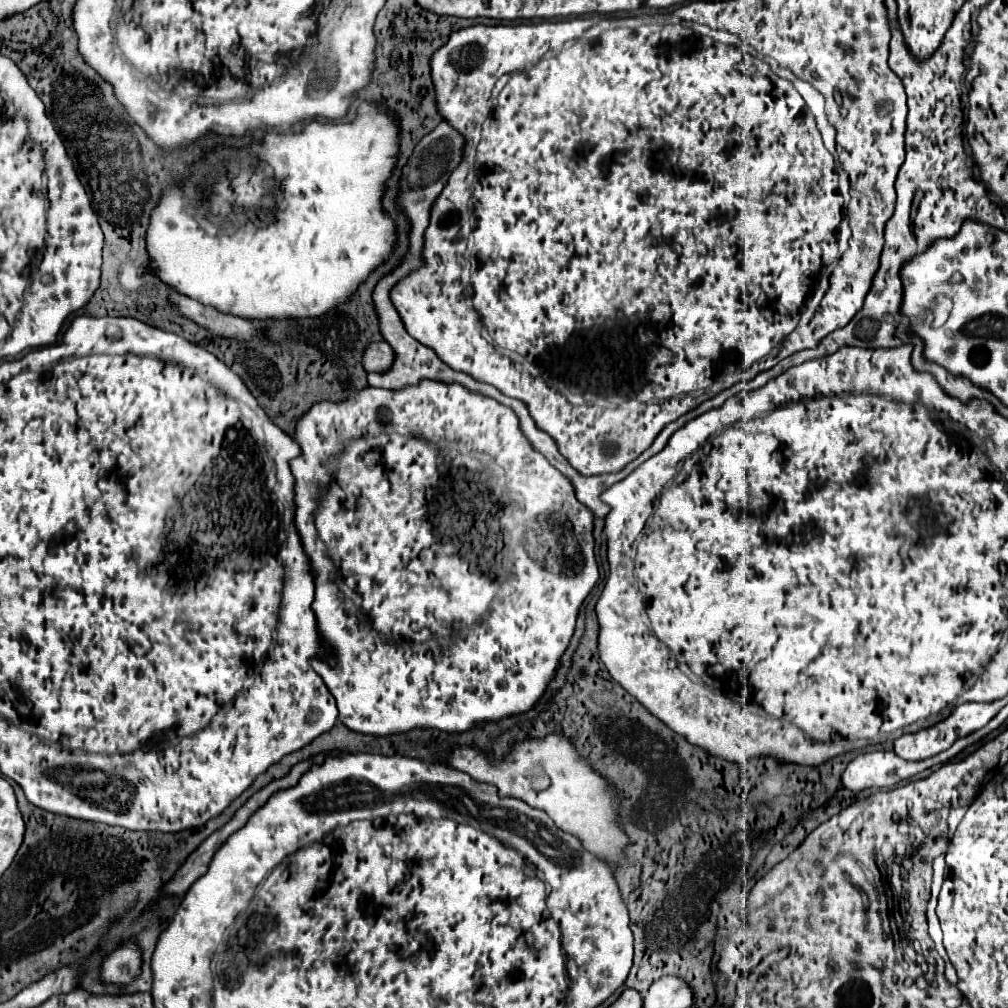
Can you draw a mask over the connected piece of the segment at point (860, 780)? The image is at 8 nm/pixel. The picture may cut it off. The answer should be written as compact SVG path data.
M987 726L987 728L983 728L983 730L977 730L977 732L969 734L967 738L957 740L949 750L945 750L945 752L941 752L941 754L937 754L937 756L931 756L931 758L927 758L927 760L921 760L921 762L907 762L907 760L895 756L893 752L869 752L869 754L859 754L859 756L847 766L847 770L843 772L843 788L851 790L851 792L861 792L861 790L867 790L867 788L889 788L889 786L897 786L899 780L911 780L913 776L917 776L917 774L921 774L921 772L925 772L925 770L929 770L929 768L933 768L933 766L941 766L941 764L949 762L949 760L955 758L963 748L971 746L971 744L979 742L983 736L987 736L987 734L991 732L991 728L993 728L993 726Z

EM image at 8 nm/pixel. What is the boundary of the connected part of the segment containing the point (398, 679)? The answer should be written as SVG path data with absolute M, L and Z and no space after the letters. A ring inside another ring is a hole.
M423 380L423 382L421 382L421 384L417 384L417 386L409 386L409 388L403 388L403 390L383 390L383 388L365 388L365 390L361 390L361 392L357 392L357 394L355 394L355 396L351 396L351 398L349 398L349 400L345 400L345 402L337 402L337 404L335 404L335 402L327 402L327 400L325 400L325 402L317 402L317 404L313 404L313 406L311 406L311 410L309 410L309 412L307 412L307 414L305 414L305 416L301 416L301 418L299 418L299 422L297 422L297 428L295 428L295 438L297 438L297 442L299 442L299 446L301 446L301 450L303 450L303 454L301 454L301 456L299 456L299 458L295 458L295 460L291 460L291 470L293 470L293 476L295 476L295 480L297 480L297 486L295 486L295 492L297 492L297 496L295 496L295 502L297 502L297 514L295 514L295 524L297 524L297 530L299 530L299 534L301 534L301 538L303 538L303 546L305 546L305 552L307 552L307 554L309 554L309 556L311 556L311 562L313 562L313 572L315 572L315 580L317 580L317 584L315 584L315 586L317 586L317 592L315 592L315 602L313 602L313 610L315 610L315 616L317 616L317 622L319 622L319 634L321 634L321 636L323 636L323 640L325 640L325 642L327 642L327 644L329 644L329 646L331 646L331 648L333 648L333 652L335 652L335 656L337 656L337 666L335 666L335 668L329 668L329 664L327 664L327 662L323 662L323 660L313 660L313 670L315 670L315 672L317 672L317 674L319 674L319 676L321 676L321 678L323 678L323 682L325 682L325 684L327 684L327 688L329 688L329 692L331 692L331 694L333 694L333 698L335 698L335 702L337 702L337 710L339 710L339 720L341 720L341 722L343 722L343 724L345 724L345 726L347 726L347 728L349 728L349 730L355 730L355 732L361 732L361 734L375 734L375 736L387 736L387 734L397 734L397 732L407 732L407 730L413 730L413 728L437 728L437 730L443 730L443 732L465 732L465 730L469 730L469 728L471 728L471 726L473 726L473 724L475 724L475 722L483 722L483 720L499 720L499 718L503 718L503 716L511 716L511 714L521 714L521 712L527 712L527 710L531 710L531 708L533 708L533 706L535 706L535 704L537 704L537 700L539 700L539 698L541 698L541 696L543 696L543 692L545 692L545 688L547 688L547 684L549 684L549 682L551 682L551 680L553 680L553 676L555 676L555 670L557 670L557 666L559 666L559 658L561 658L561 654L563 654L563 652L565 652L565 648L567 648L567 646L569 646L569 640L571 640L571 636L573 636L573 630L575 630L575 620L577 620L577 614L579 614L579 606L581 606L581 604L583 604L583 600L585 600L585 596L587 596L587 594L589 594L589 592L591 592L591 588L593 588L593 586L595 586L595 582L597 582L597 580L599 580L599 570L597 570L597 562L595 562L595 554L593 554L593 544L595 544L595 542L593 542L593 514L591 514L591 510L589 510L589 508L585 508L585 506L581 506L581 504L577 504L577 500L575 500L575 490L573 490L573 486L571 486L571 484L569 484L569 482L567 482L567 478L565 478L565 476L563 476L563 474L561 474L561 472L559 472L559 470L555 470L555 468L553 468L553 466L551 466L551 464L549 464L549 462L547 462L547 460L545 460L545 458L543 458L543 454L539 454L539 452L535 452L535 450L533 450L533 446L531 446L531 444L529 444L529 442L527 442L527 438L525 438L525 436L523 436L523 434L521 434L521 428L519 428L519 420L517 420L517 416L515 416L515 414L513 414L513 410L509 410L509 408L507 408L507 406L503 406L503 404L497 404L497 402L495 402L495 400L493 400L493 398L485 398L485 396L481 396L481 394L471 394L471 392L469 392L469 390L467 390L467 388L463 388L463 386L459 386L459 384L443 384L443 382L425 382L425 380ZM347 438L359 438L359 440L351 440L351 442L347 442L347 444L345 444L345 452L343 452L343 454L341 454L341 456L339 456L339 472L337 472L337 484L333 484L333 486L331 486L331 492L329 492L329 494L327 494L327 496L325 496L325 500L323 500L323 502L319 502L319 510L317 510L317 486L321 486L321 484L322 484L322 485L324 485L324 486L325 486L325 490L326 490L326 492L327 492L327 490L328 490L328 489L329 489L329 487L330 487L330 485L331 485L331 484L332 484L332 483L333 483L333 482L335 482L335 472L334 472L334 467L335 467L335 466L336 466L336 461L337 461L337 457L338 457L338 455L339 455L339 454L340 454L340 453L341 453L341 452L342 452L342 450L343 450L343 448L344 448L344 443L345 443L345 442L346 442L346 441L347 441ZM437 438L451 438L451 440L455 440L455 438L457 438L457 440L461 440L461 442L463 442L463 444L465 444L465 446L469 446L469 448L470 448L470 449L466 449L466 455L467 455L467 456L459 456L459 454L455 454L455 452L445 452L445 450L441 450L441 448L439 448L439 446L441 446L441 444L433 444L433 442L437 442ZM349 603L353 603L353 604L354 604L354 606L353 606L353 607L355 607L355 608L357 608L357 609L360 609L360 610L349 610Z

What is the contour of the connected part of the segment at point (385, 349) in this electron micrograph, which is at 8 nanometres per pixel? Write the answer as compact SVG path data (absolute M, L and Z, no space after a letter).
M373 342L365 350L363 366L367 372L381 372L393 366L393 348L387 342Z

